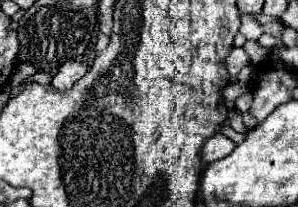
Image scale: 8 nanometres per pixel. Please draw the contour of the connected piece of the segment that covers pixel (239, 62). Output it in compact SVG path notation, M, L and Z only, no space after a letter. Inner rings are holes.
M231 49L229 57L227 57L227 71L231 75L237 75L245 65L249 65L249 55L245 53L245 49Z

